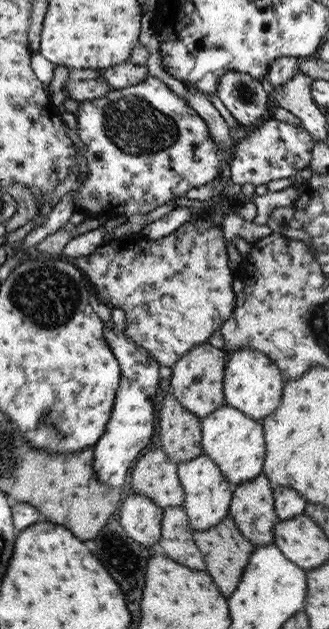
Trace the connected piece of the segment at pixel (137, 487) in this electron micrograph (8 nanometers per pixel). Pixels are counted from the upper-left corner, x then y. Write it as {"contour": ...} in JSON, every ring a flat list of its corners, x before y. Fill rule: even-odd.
{"contour":[[161,448,148,450,134,464,129,473,129,485,133,492,153,500,161,509,181,505,183,492,176,464,167,458]]}

